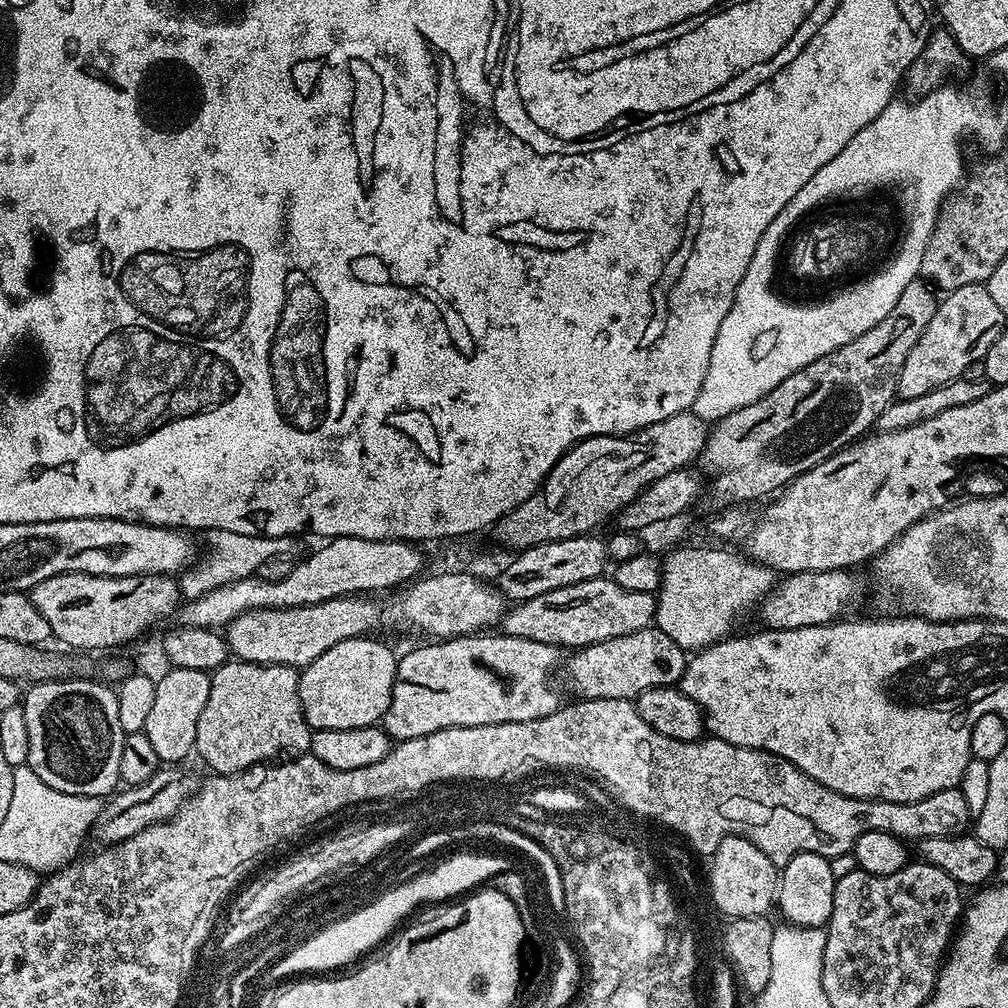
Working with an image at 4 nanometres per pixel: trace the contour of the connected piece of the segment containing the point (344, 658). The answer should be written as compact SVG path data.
M346 638L346 642L330 646L326 654L314 658L300 672L298 694L308 725L313 730L354 730L379 725L390 706L397 659L397 653L392 653L380 638Z

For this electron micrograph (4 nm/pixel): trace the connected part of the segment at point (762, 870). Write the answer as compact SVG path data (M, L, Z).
M728 835L722 843L716 845L716 851L710 856L711 860L712 869L706 872L706 879L711 903L716 903L718 911L725 912L725 917L728 918L762 916L771 913L771 908L773 910L777 903L778 868L770 862L770 858L766 858L766 854L762 854L762 850L758 850L758 846L754 846L754 842L741 836Z

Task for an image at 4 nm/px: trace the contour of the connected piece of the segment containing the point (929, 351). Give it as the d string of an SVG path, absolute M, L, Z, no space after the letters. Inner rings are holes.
M984 284L962 286L947 293L937 303L930 326L922 330L922 338L914 342L914 350L910 350L906 366L902 366L902 374L898 374L897 397L902 400L918 398L921 394L930 394L930 390L938 390L961 379L970 362L983 360L986 350L994 346L1005 326L1006 318L1002 310L998 310L994 298L990 298Z

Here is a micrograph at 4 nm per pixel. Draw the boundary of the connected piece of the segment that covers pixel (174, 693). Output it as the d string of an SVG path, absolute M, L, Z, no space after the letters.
M185 668L167 669L164 677L156 680L154 703L146 718L144 733L150 738L158 758L168 766L176 766L189 755L193 755L198 734L198 718L206 707L206 698L210 698L211 675L202 670L186 670Z

